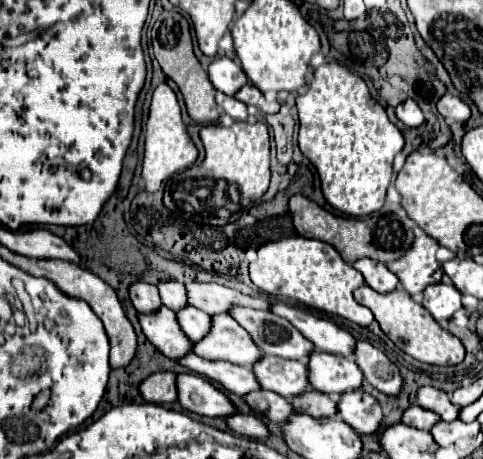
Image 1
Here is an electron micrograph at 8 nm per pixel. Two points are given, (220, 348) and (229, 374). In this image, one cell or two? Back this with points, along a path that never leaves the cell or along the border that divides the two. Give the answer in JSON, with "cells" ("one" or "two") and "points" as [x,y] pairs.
{"cells":"two","points":[[193,352],[197,353],[200,357],[203,357],[204,359],[214,361],[228,361],[228,363],[243,365],[246,367],[251,366]]}

